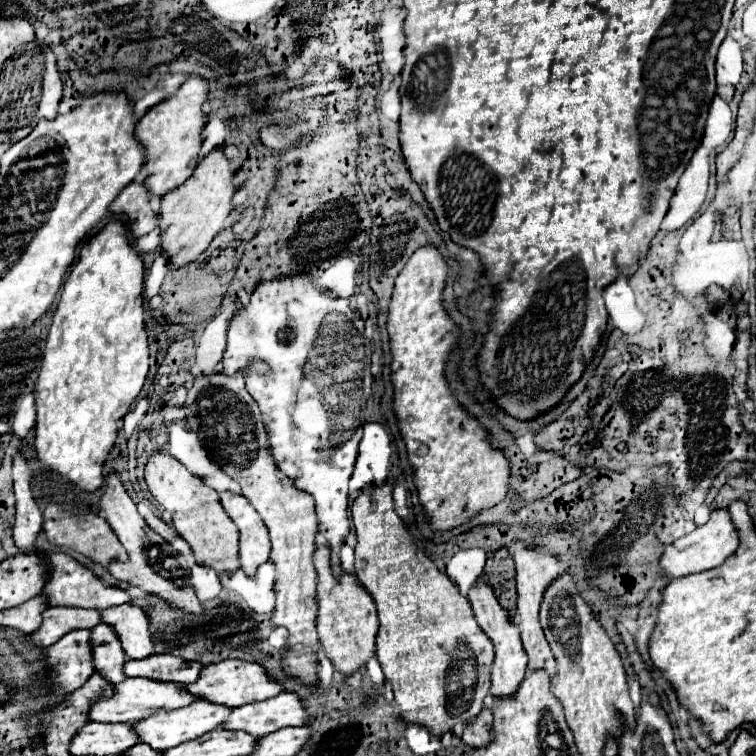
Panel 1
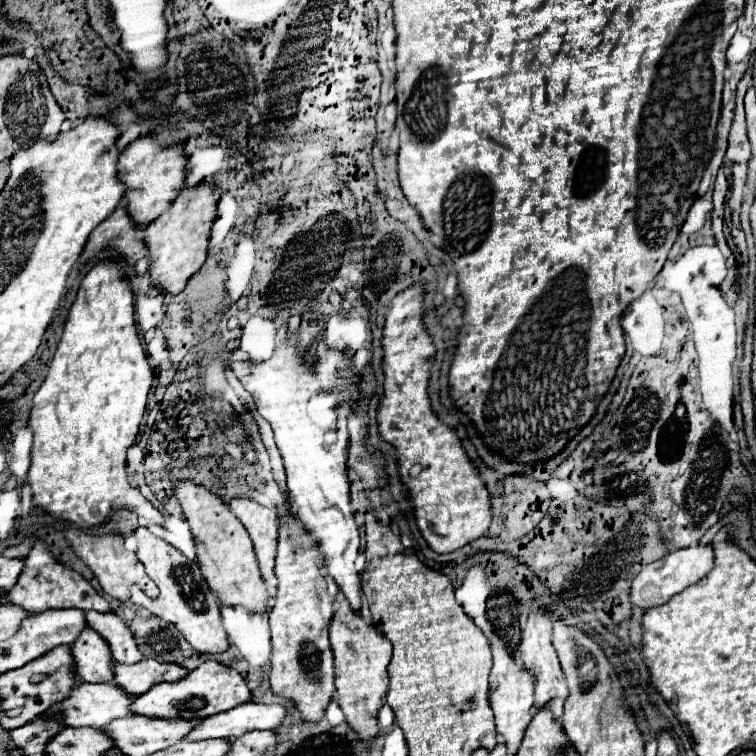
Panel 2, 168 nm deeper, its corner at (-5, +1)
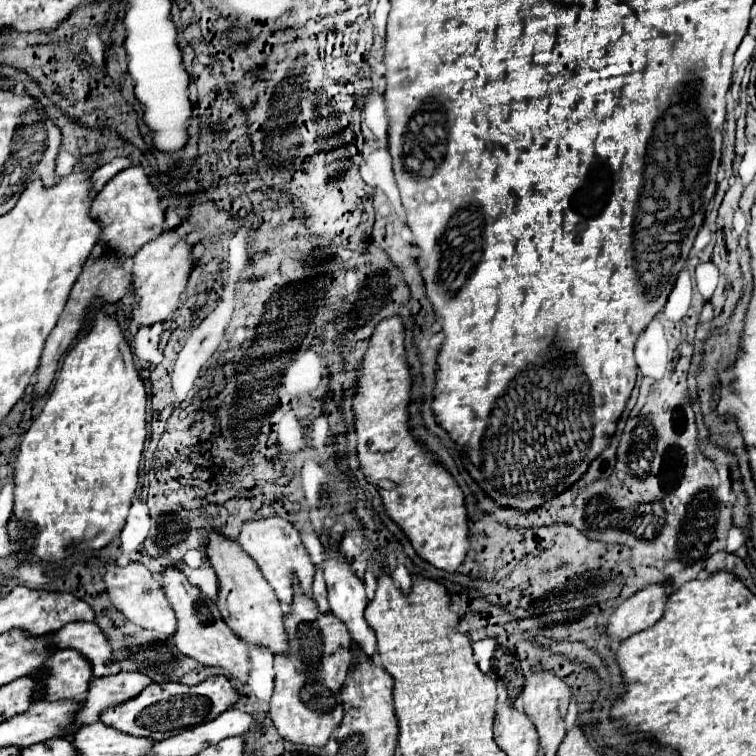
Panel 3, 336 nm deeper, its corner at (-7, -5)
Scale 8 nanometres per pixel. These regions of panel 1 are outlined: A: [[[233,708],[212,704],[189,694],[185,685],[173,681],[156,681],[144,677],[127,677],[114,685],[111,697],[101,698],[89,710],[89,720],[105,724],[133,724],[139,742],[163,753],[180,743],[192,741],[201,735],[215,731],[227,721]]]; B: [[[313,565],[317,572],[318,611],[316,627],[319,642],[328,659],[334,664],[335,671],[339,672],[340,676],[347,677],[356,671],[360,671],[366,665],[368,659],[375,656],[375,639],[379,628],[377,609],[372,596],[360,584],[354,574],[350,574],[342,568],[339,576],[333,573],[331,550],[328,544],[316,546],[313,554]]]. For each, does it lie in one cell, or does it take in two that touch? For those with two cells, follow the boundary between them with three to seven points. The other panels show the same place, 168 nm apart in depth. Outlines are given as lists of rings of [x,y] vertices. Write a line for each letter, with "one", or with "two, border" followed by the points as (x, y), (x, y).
A: two, border (200, 700), (198, 699), (180, 708), (157, 709), (148, 716), (132, 723)
B: one

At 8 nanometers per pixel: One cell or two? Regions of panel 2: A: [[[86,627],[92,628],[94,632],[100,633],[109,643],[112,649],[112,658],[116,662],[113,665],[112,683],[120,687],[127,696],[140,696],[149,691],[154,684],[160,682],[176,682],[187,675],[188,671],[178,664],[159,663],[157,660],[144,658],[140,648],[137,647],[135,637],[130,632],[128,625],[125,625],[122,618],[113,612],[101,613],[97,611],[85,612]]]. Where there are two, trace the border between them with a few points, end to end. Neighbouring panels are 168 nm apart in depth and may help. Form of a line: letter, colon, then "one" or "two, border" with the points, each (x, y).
A: two, border (143, 657), (130, 664), (116, 663)

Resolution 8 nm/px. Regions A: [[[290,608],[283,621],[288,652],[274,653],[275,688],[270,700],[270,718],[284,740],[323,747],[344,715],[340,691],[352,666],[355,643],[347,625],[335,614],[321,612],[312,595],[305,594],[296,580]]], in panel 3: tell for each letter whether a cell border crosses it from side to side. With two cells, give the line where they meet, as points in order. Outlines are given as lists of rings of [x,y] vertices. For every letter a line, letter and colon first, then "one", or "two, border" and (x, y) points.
A: one

